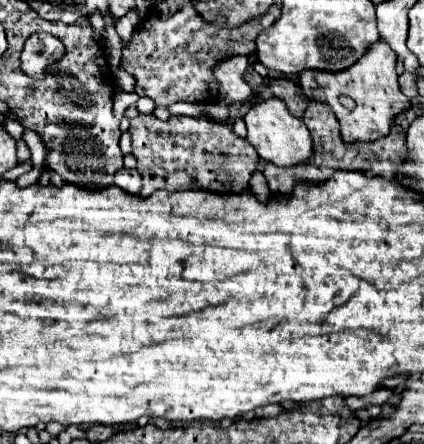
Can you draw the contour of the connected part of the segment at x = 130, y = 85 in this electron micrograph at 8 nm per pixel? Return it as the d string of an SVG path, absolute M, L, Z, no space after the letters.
M117 66L117 68L111 68L111 72L113 72L113 76L117 76L117 84L119 84L121 90L133 92L133 88L135 88L135 78L133 78L127 70L123 70L121 66Z

